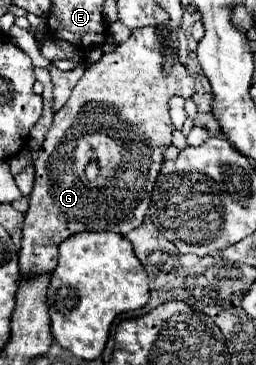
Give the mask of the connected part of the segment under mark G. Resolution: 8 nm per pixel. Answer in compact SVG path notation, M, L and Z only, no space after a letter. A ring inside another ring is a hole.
M154 27L134 29L126 43L120 43L114 53L102 55L98 63L84 71L84 77L74 87L68 103L54 113L52 127L38 149L34 159L36 183L30 195L30 207L24 219L24 235L20 249L20 277L46 275L54 271L58 259L58 245L72 233L80 231L114 231L126 235L130 229L138 227L150 205L150 193L156 175L162 167L162 153L172 143L172 119L168 113L168 101L174 95L190 97L194 95L194 77L186 71L182 63L174 63L170 73L162 73L162 53ZM126 131L136 135L136 157L132 157L132 139L118 137ZM96 159L100 165L100 177L86 181L84 167L88 161Z

